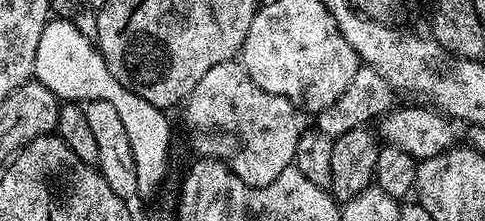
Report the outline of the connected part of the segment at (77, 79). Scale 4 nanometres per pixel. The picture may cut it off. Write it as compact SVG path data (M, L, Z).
M67 19L49 20L47 27L42 31L42 39L38 39L38 52L34 55L34 77L42 83L55 97L59 97L64 103L87 103L101 101L110 103L118 111L123 125L126 127L126 135L130 142L130 152L134 155L134 169L138 171L138 187L136 197L139 200L148 201L160 189L164 176L168 173L168 148L172 145L172 125L168 122L169 114L163 109L154 107L154 103L146 103L142 95L134 95L114 75L110 75L110 67L106 67L106 59L96 47L93 38L82 35L78 27Z

